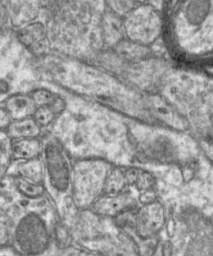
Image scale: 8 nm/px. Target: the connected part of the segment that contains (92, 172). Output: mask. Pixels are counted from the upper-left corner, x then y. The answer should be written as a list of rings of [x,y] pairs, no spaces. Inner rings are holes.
[[[101,158],[79,159],[73,165],[73,197],[77,207],[91,208],[104,194],[104,185],[113,165]]]

